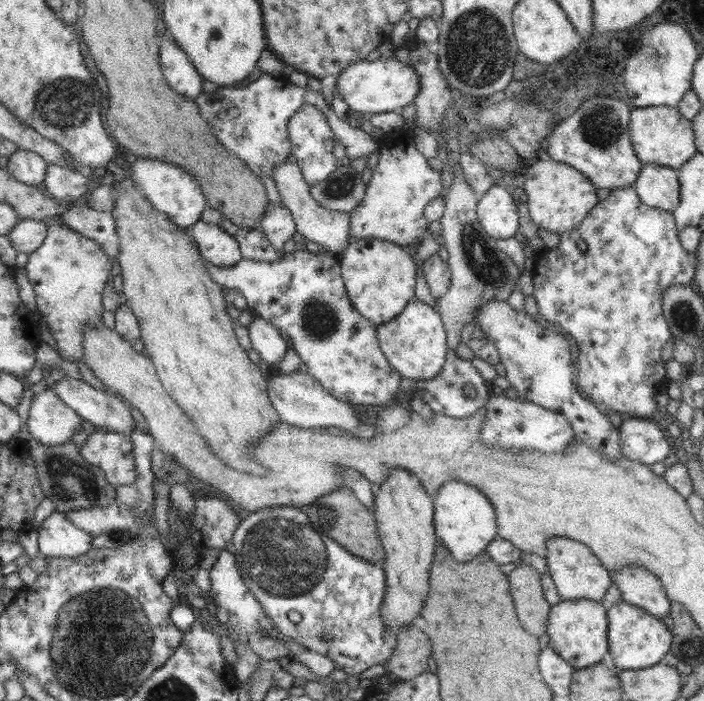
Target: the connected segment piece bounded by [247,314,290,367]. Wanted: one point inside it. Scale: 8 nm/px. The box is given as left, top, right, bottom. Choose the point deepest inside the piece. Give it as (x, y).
(265, 338)

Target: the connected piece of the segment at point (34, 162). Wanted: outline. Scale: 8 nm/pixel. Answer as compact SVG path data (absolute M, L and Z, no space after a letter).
M20 148L8 155L6 170L16 180L37 188L44 182L47 166L47 162L35 152Z

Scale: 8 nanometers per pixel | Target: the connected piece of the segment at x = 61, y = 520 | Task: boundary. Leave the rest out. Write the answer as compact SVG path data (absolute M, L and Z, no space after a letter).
M54 510L38 527L39 554L46 558L76 558L92 547L93 536Z

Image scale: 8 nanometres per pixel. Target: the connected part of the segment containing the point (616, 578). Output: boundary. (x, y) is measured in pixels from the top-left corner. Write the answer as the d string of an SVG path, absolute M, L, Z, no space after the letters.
M635 564L610 570L609 573L611 584L618 586L624 601L659 619L671 611L671 600L654 573Z

